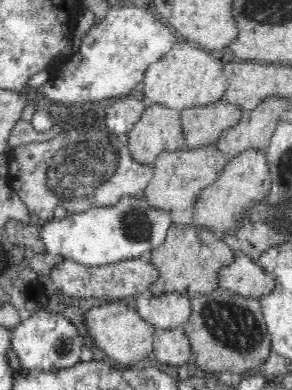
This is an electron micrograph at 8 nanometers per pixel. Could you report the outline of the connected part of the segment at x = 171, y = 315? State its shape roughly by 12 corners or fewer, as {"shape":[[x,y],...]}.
{"shape":[[183,291],[146,294],[136,309],[158,328],[183,326],[191,297]]}

